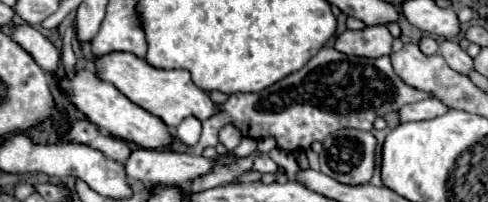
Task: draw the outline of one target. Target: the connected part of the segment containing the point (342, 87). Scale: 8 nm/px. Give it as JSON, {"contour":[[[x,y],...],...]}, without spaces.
{"contour":[[[323,47],[303,69],[287,75],[275,85],[259,93],[235,93],[227,103],[217,105],[219,113],[203,123],[203,133],[195,153],[201,155],[203,147],[217,145],[217,133],[227,123],[235,125],[243,137],[261,139],[271,135],[285,151],[309,151],[311,143],[323,141],[337,129],[371,131],[377,117],[397,113],[403,105],[429,97],[429,93],[407,85],[393,71],[389,57],[351,57],[333,47]]]}

